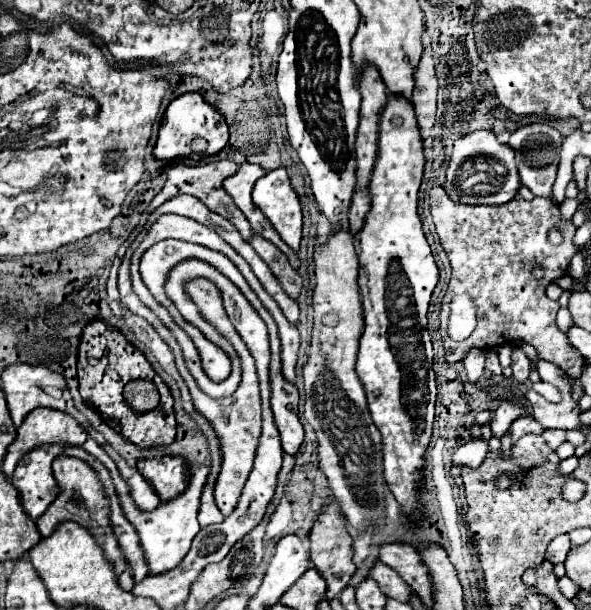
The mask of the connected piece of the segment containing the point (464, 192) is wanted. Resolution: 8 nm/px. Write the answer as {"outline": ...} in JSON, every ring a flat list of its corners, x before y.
{"outline":[[477,130,467,136,461,136,455,142,453,156,447,168,445,192,453,202,459,204,487,204,499,206,509,202,519,190,519,174,515,166,515,152,507,144,499,144,491,130]]}

